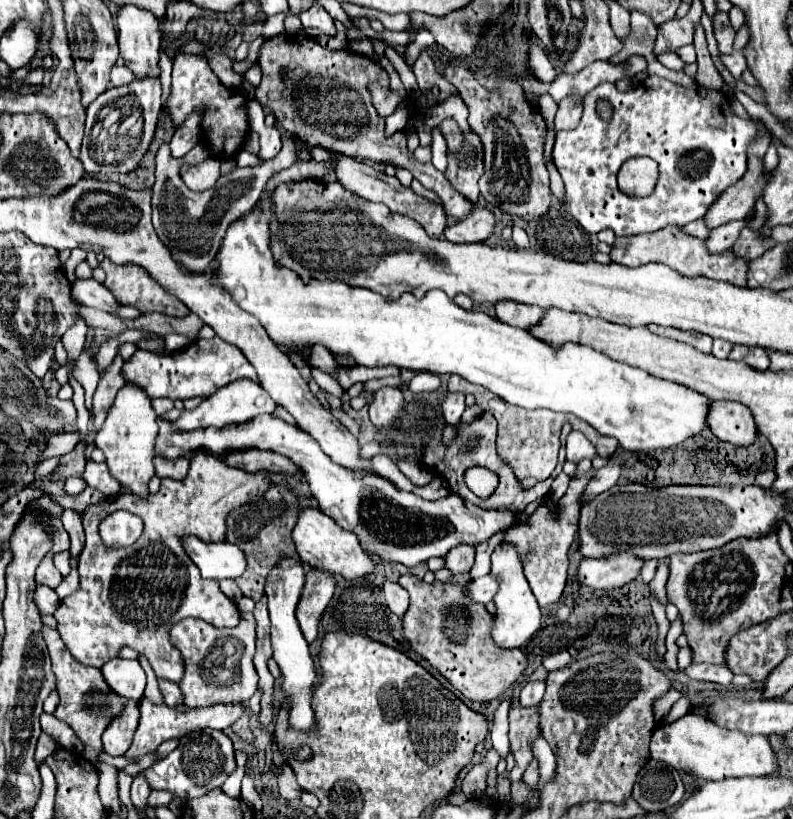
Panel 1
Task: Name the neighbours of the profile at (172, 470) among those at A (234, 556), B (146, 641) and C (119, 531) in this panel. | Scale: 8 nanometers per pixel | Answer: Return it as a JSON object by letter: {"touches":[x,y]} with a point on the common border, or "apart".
{"A":"apart","B":{"touches":[184,477]},"C":"apart"}

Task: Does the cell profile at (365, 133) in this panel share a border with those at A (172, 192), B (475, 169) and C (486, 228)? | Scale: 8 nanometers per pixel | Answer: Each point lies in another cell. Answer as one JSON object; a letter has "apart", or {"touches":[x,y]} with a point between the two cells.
{"A":{"touches":[305,141]},"B":{"touches":[457,191]},"C":{"touches":[462,219]}}

